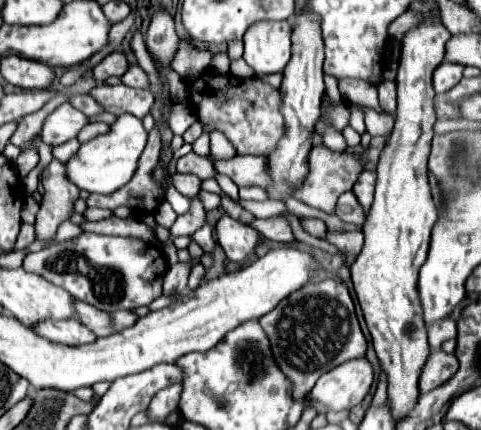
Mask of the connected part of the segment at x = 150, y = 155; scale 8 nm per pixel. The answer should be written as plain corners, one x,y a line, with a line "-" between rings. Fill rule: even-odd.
153,128
149,132
149,142
141,152
141,160
137,162
137,172
133,174
133,180
129,180
129,184
121,186
121,190
113,194
91,194
87,198
87,206
113,210
123,204
129,206
131,210
141,210
145,214
155,212
163,200
159,186
151,178
151,172
159,160
159,150
161,150
161,136
159,130

